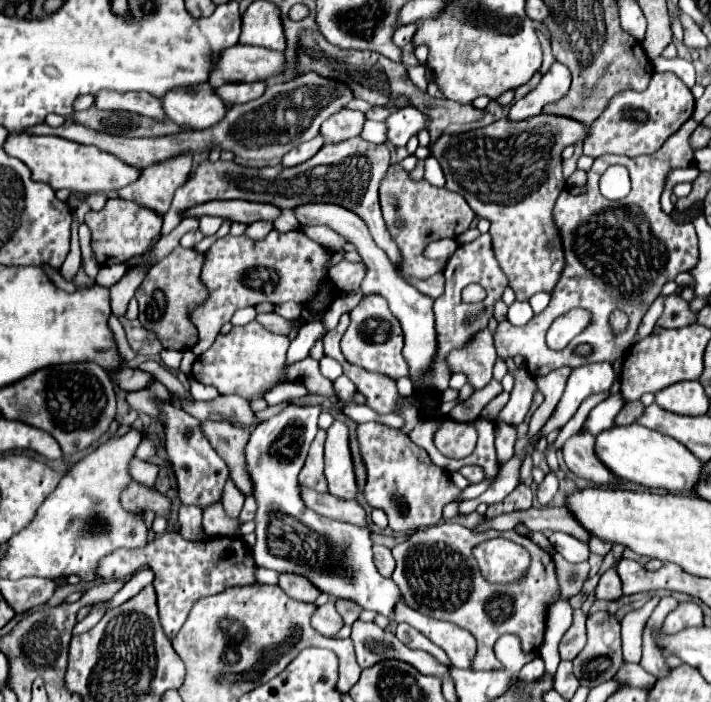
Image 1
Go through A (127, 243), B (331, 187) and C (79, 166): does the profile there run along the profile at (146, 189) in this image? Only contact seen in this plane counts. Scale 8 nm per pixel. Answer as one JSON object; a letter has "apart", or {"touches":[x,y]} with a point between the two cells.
{"A":{"touches":[139,203]},"B":{"touches":[175,192]},"C":{"touches":[129,184]}}

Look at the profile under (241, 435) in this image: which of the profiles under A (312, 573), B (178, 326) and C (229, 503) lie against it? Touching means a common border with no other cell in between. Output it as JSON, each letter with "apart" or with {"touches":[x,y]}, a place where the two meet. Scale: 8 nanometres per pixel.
{"A":{"touches":[246,463]},"B":"apart","C":{"touches":[236,487]}}

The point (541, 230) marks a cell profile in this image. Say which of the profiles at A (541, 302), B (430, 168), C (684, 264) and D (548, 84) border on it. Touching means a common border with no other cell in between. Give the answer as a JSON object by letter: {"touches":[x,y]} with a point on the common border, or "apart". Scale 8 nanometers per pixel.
{"A":{"touches":[537,292]},"B":{"touches":[441,168]},"C":{"touches":[560,239]},"D":{"touches":[523,119]}}

